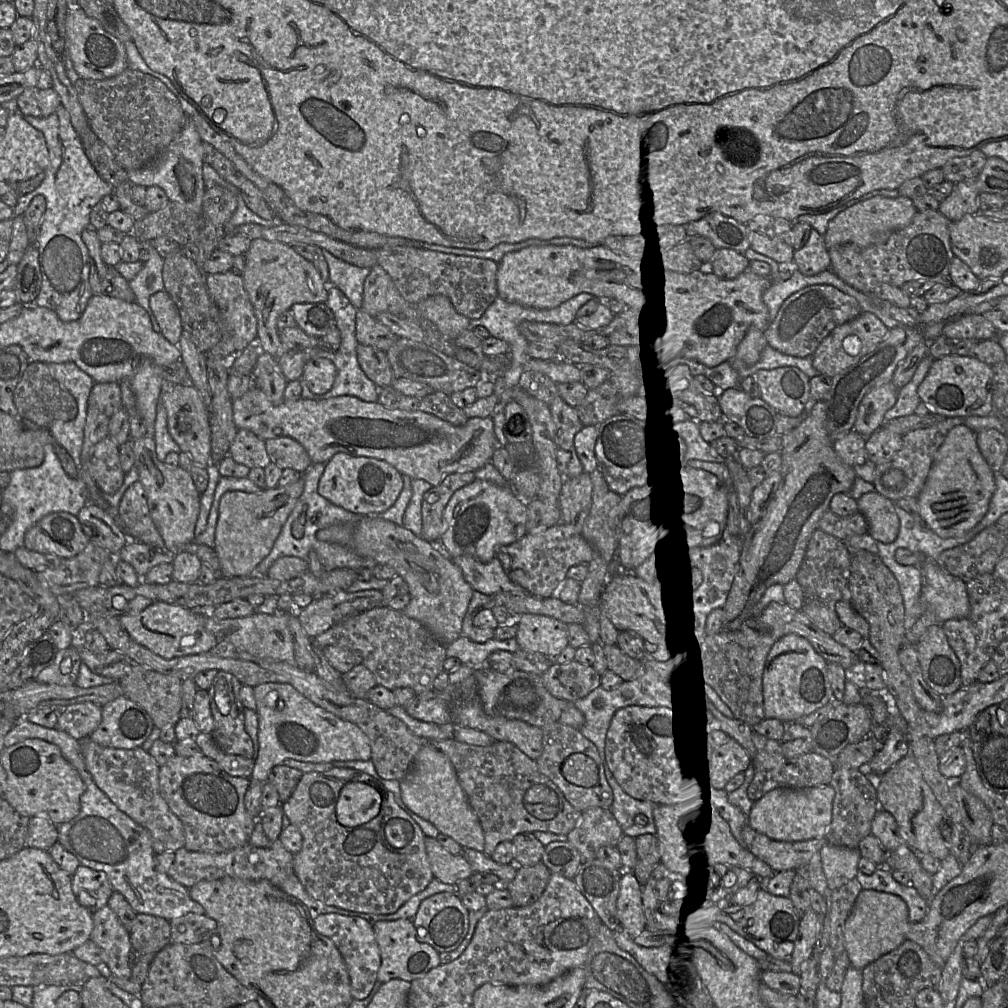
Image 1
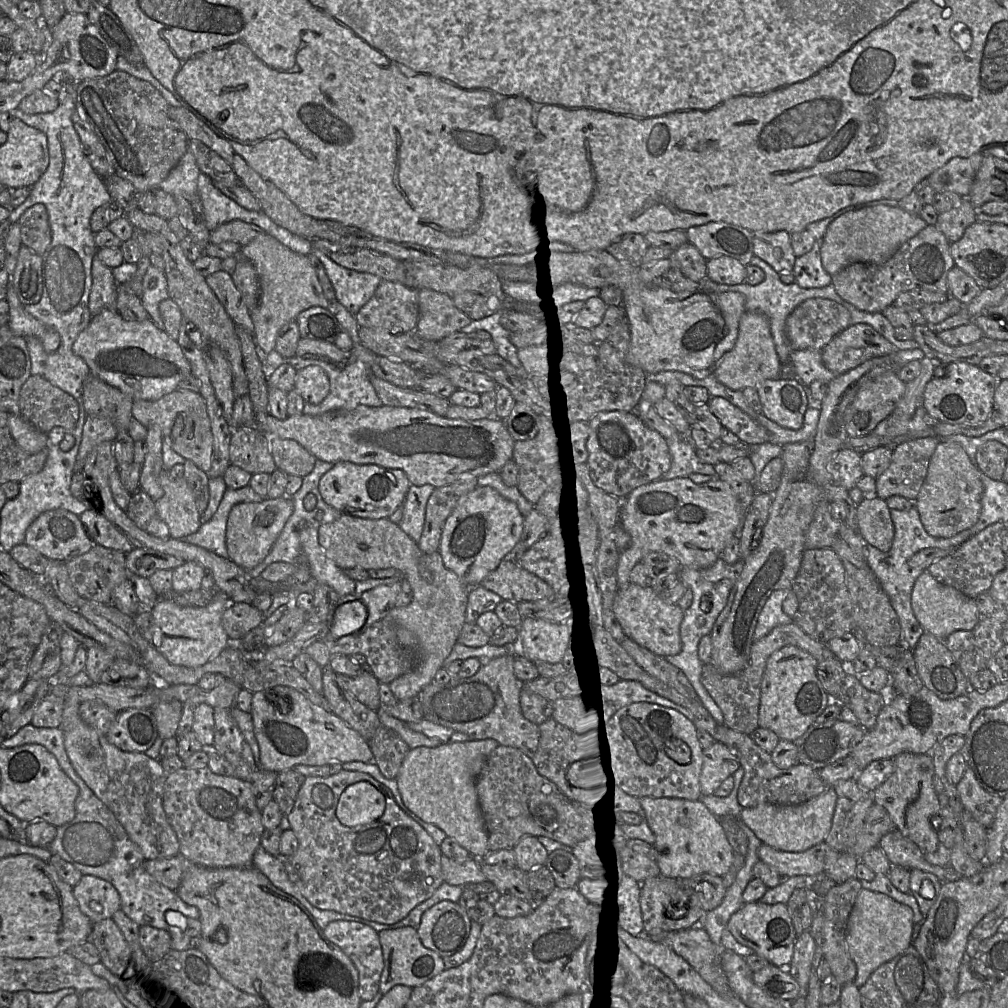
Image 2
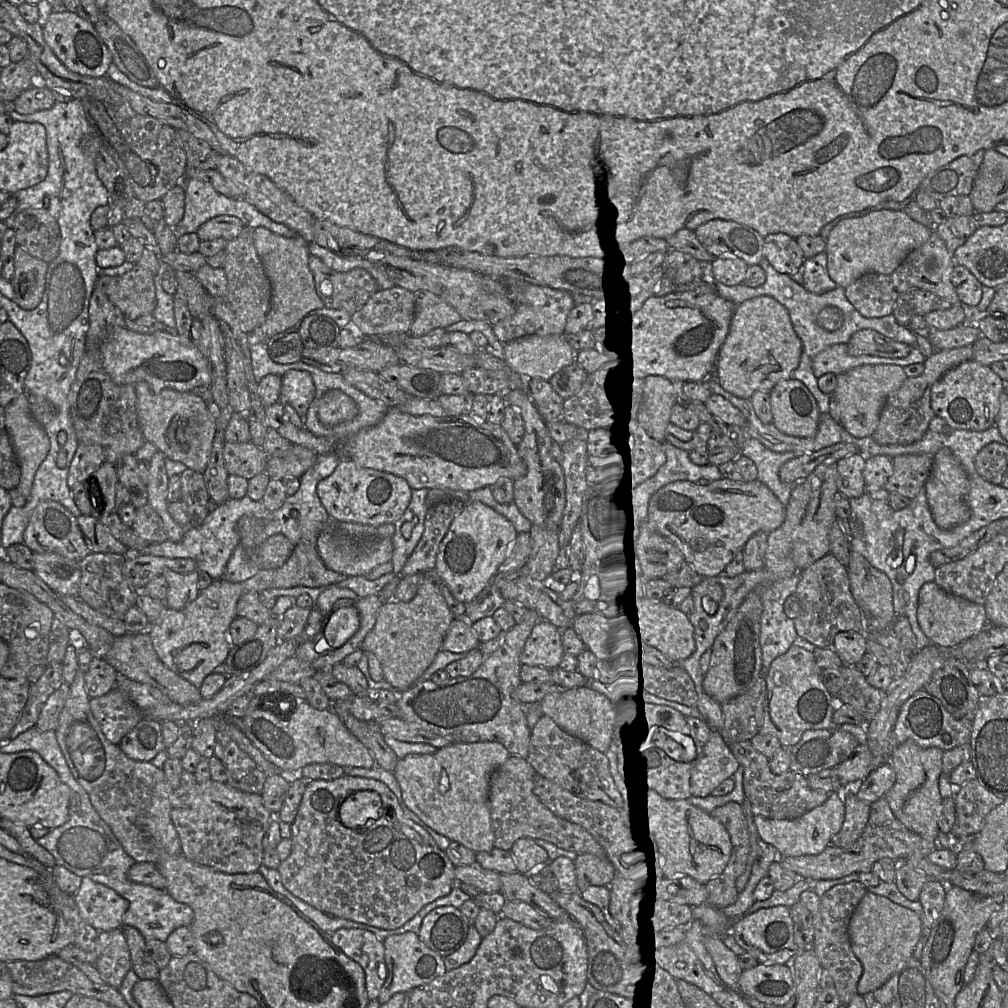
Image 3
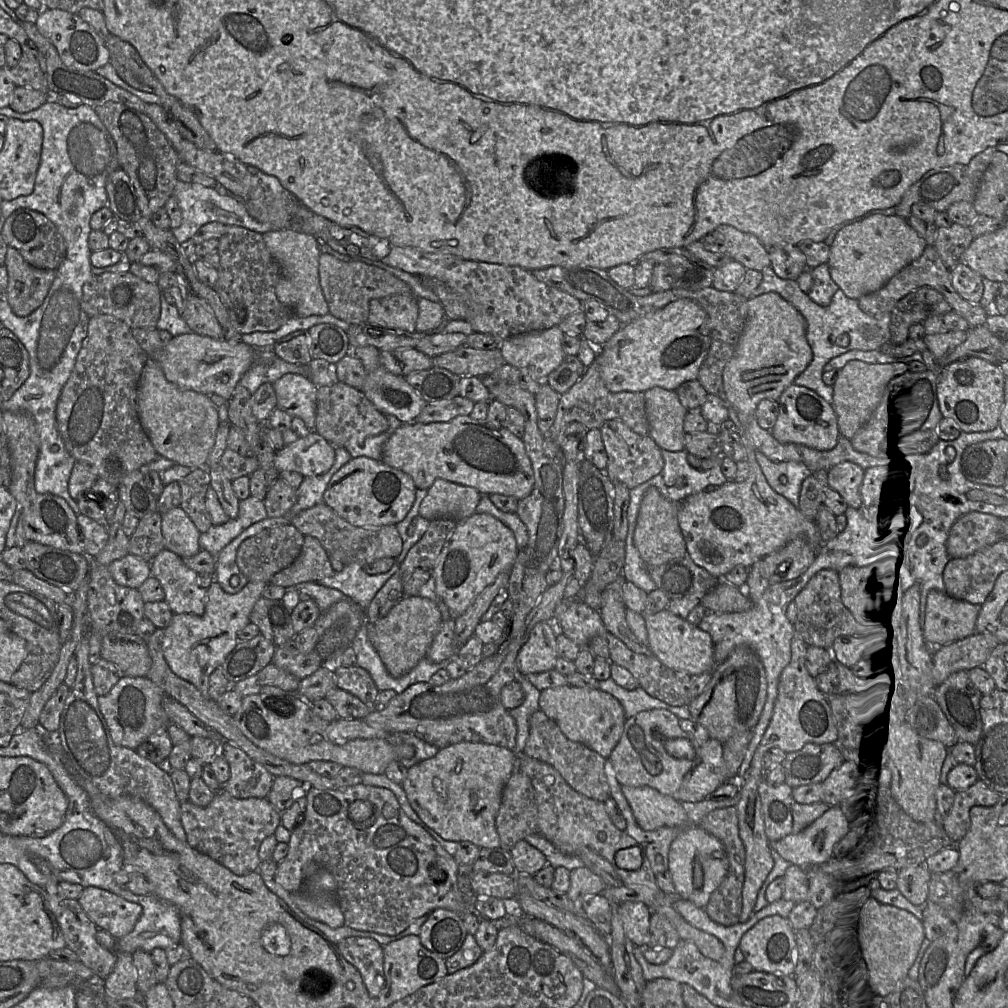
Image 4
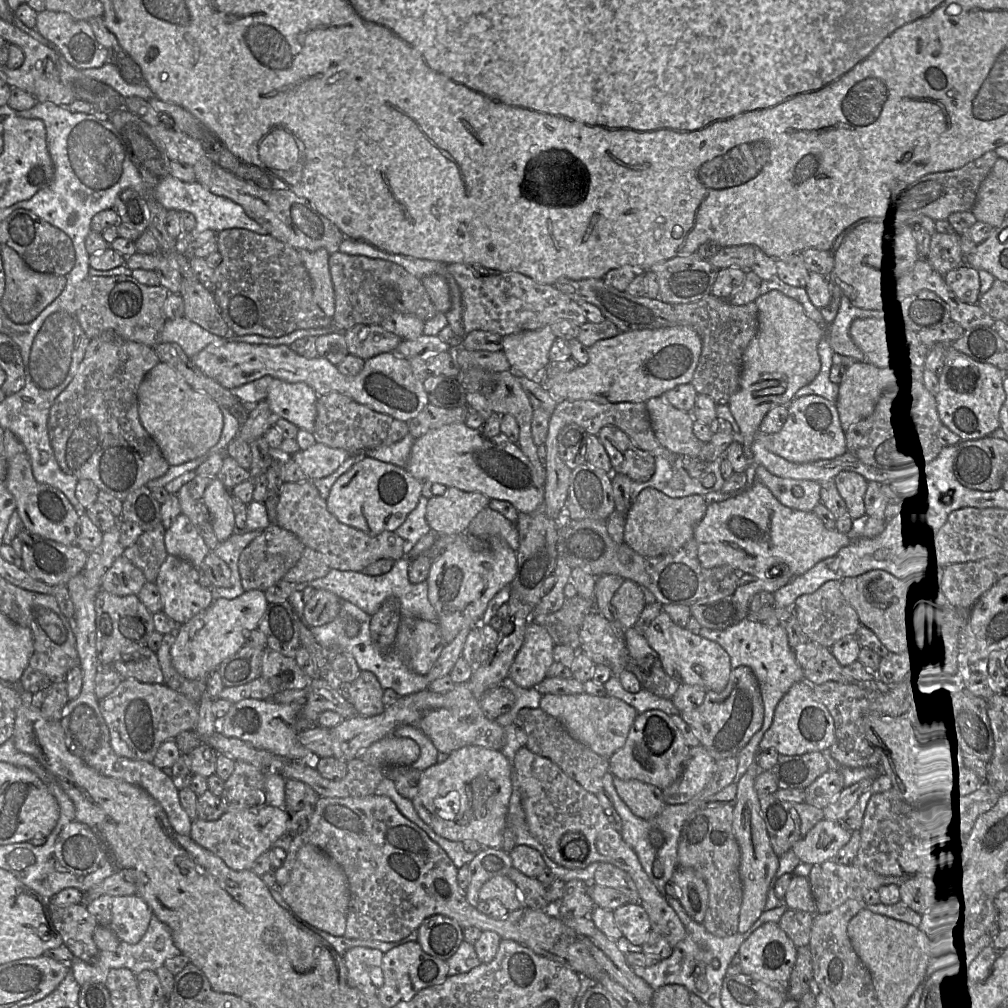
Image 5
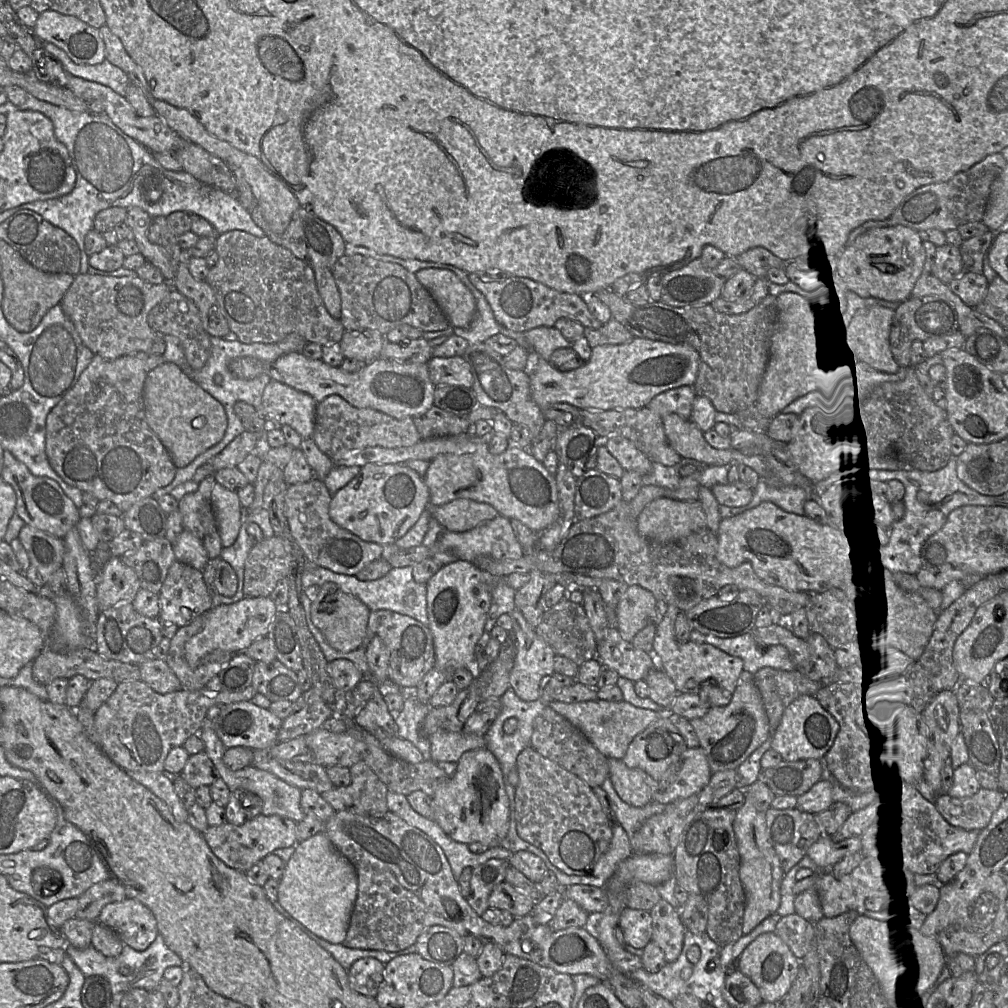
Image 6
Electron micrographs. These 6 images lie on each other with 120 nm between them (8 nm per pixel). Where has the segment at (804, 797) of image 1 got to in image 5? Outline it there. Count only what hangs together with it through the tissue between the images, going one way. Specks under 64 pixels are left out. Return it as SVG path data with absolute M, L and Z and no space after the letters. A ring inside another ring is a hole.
M822 819L792 846L791 851L802 863L822 864L832 860L850 838L851 832L844 829L840 822Z

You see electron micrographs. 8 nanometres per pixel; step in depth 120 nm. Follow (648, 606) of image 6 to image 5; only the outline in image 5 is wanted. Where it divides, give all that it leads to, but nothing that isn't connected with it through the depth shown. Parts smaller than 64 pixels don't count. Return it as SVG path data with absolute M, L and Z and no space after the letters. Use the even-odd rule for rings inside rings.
M632 580L624 581L614 594L612 602L624 630L635 626L646 605L640 585Z

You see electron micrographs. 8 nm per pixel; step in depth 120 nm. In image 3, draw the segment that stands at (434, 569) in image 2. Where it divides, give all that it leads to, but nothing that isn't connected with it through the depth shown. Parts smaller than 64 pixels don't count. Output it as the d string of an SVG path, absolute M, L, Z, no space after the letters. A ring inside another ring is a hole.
M330 521L319 533L317 550L324 564L347 576L365 576L376 566L391 561L392 538L377 536L377 526L355 522ZM435 571L424 572L415 597L408 601L387 601L380 608L372 630L362 641L361 650L372 652L380 662L384 679L401 693L418 682L442 649L444 637L455 619L438 585Z

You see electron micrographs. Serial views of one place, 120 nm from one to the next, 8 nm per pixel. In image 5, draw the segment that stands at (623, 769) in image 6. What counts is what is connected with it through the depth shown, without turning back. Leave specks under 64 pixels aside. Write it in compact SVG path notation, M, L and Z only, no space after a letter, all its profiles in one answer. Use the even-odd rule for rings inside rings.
M613 777L613 784L620 798L639 818L651 819L667 805L663 800L662 789L652 784L636 779L622 780L618 777Z

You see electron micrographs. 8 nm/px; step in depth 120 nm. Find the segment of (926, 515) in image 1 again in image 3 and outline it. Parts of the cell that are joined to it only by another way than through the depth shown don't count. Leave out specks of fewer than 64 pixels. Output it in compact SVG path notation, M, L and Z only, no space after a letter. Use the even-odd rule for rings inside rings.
M941 448L933 456L931 472L924 487L933 520L939 528L951 529L969 520L971 510L966 503L966 495L970 490L970 481L959 460L949 448Z

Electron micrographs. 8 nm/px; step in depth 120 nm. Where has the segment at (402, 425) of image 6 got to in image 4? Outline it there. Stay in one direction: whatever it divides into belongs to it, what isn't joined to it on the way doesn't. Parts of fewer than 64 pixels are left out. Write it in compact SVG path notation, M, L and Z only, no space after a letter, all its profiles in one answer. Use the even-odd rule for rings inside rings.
M342 382L318 387L314 430L333 447L344 447L347 442L363 440L385 432L389 423L385 414L378 411L361 390Z

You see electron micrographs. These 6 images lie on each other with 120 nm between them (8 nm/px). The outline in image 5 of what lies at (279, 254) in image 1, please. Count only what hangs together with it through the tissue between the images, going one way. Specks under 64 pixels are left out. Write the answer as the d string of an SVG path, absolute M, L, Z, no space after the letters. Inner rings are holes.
M324 248L316 251L297 250L309 273L315 302L332 318L335 312L335 294L328 263L330 253Z

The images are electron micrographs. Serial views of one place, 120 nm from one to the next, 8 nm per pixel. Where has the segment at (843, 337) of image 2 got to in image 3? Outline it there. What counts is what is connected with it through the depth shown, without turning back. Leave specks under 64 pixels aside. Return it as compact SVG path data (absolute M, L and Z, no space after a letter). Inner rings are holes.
M862 329L848 341L847 352L851 356L871 355L885 358L904 358L912 350L905 343L897 342L872 329Z

